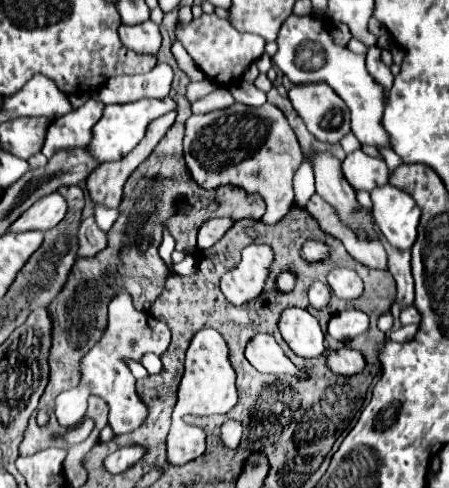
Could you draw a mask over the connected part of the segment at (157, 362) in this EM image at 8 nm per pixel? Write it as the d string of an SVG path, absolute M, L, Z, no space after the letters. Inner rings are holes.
M145 355L141 363L143 363L143 367L145 367L151 375L157 375L157 373L163 369L163 363L161 363L161 359L159 359L157 355Z

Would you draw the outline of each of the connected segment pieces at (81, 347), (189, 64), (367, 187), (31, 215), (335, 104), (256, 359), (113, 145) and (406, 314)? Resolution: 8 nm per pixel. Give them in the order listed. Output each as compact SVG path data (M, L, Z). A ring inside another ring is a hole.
M175 123L155 151L131 173L125 183L125 199L121 201L121 215L113 229L107 233L109 247L93 259L77 259L65 289L55 297L49 305L53 317L53 349L49 357L51 375L49 385L39 401L39 405L55 405L55 397L67 389L79 385L81 371L79 363L85 353L101 339L107 327L107 305L119 293L129 293L133 299L133 307L137 311L149 311L151 303L161 295L165 279L169 275L163 259L159 257L157 245L147 251L147 255L139 255L137 245L143 237L153 237L161 241L163 231L171 231L175 239L183 239L185 245L195 243L197 229L211 217L231 217L231 219L255 219L259 221L265 213L265 201L259 195L249 195L241 187L225 185L219 191L205 191L199 187L185 165L183 159L183 135L185 123ZM177 201L187 201L185 215L173 215L173 207Z
M174 40L171 52L173 53L180 69L187 75L191 82L202 81L206 76L195 65L182 44Z
M361 149L347 155L343 161L345 179L357 191L371 191L377 185L385 185L389 179L389 169L383 157L369 157Z
M49 193L37 199L15 223L13 231L49 231L59 225L67 215L67 201L61 193Z
M327 83L293 85L289 99L319 141L339 143L349 133L349 109Z
M255 335L247 343L245 357L251 359L251 365L261 373L275 376L290 374L299 378L306 375L285 357L283 349L271 335Z
M171 97L165 99L139 99L135 103L125 105L105 105L105 113L101 121L97 123L97 129L93 129L93 141L89 143L89 149L93 157L97 155L99 161L117 161L125 157L129 151L133 151L139 141L145 137L147 125L159 117L163 117L169 111L175 111L177 103Z
M415 305L405 307L405 309L401 311L401 323L403 323L403 325L409 325L409 323L419 325L419 321L421 321L421 313L417 311L417 307L415 307Z

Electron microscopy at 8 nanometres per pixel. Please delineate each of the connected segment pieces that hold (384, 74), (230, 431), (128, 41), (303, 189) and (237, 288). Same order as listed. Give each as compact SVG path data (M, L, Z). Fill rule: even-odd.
M373 45L367 51L367 69L369 73L375 77L375 81L379 81L381 85L385 85L385 91L391 89L393 85L393 73L391 69L381 61L381 49L377 45Z
M228 418L220 430L221 441L230 449L239 446L243 434L241 423L235 419Z
M145 21L141 25L121 25L119 37L121 43L135 53L157 55L161 47L161 33L153 21Z
M305 159L303 165L299 167L297 175L295 175L295 201L299 207L305 207L305 203L309 201L309 197L315 193L315 185L313 185L313 171L309 161Z
M252 243L242 251L239 265L220 279L220 289L226 299L235 306L248 303L263 291L275 251L265 243Z

